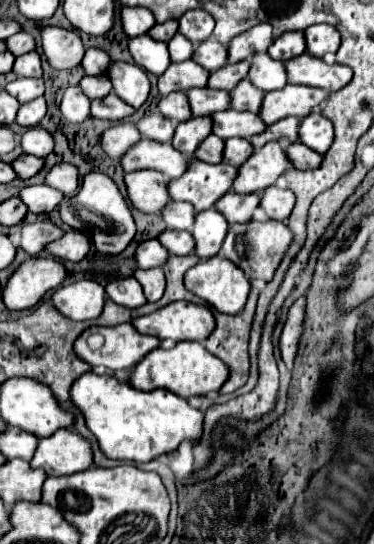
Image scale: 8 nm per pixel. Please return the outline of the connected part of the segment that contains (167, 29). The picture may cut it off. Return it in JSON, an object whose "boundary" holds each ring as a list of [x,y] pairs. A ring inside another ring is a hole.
{"boundary":[[[169,20],[169,22],[163,22],[163,24],[155,24],[153,30],[149,30],[149,36],[151,38],[157,38],[157,40],[163,40],[163,42],[169,42],[175,34],[177,34],[177,20]]]}

